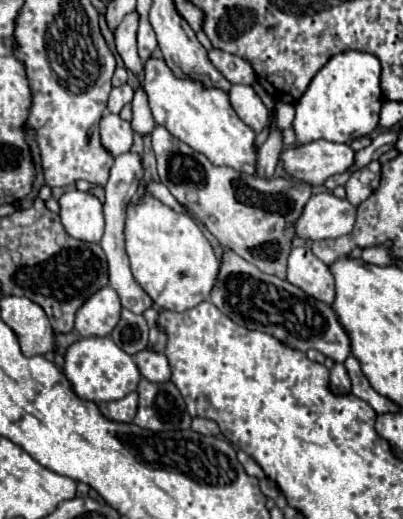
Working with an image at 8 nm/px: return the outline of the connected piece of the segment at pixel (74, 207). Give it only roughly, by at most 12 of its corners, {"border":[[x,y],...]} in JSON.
{"border":[[92,192],[60,196],[64,230],[84,242],[104,234],[102,202]]}

